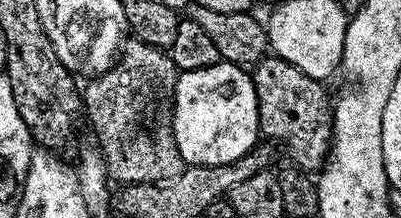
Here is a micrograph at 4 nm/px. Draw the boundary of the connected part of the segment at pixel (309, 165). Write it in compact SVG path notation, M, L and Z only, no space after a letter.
M264 57L254 64L253 78L257 105L259 106L259 130L271 139L280 139L291 150L290 162L300 171L315 173L327 162L333 147L333 99L318 83L315 75L307 75L303 68L278 57Z

